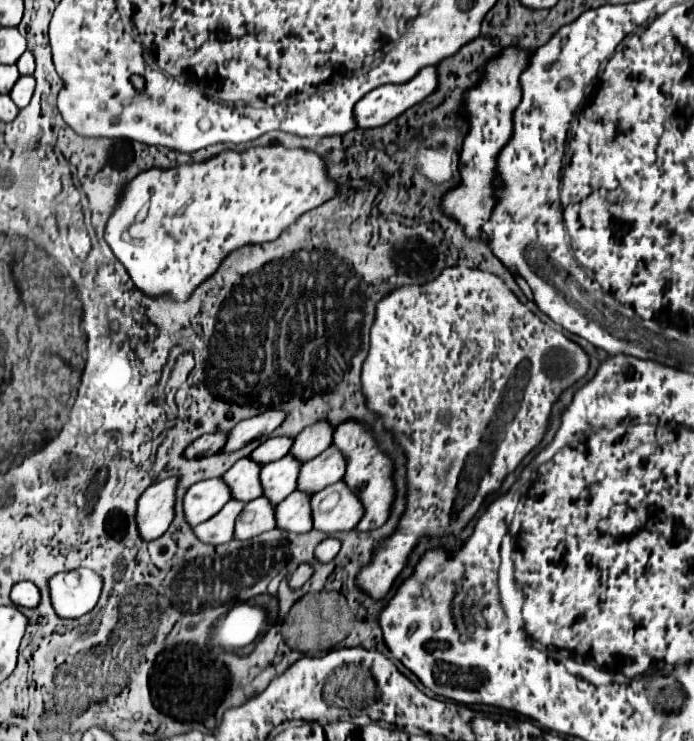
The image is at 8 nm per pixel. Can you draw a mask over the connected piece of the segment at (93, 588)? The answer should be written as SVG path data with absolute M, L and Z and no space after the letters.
M89 568L61 572L49 580L51 602L61 618L81 618L91 612L101 596L103 580Z

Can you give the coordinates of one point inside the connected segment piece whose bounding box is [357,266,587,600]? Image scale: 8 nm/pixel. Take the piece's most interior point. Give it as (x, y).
(462, 350)

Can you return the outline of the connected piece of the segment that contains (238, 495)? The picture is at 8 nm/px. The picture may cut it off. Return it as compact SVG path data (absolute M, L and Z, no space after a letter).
M245 456L245 458L237 460L223 474L223 480L229 484L235 500L249 502L249 500L255 500L255 498L263 496L263 488L261 488L261 482L259 482L261 468L263 466L253 462L251 456Z

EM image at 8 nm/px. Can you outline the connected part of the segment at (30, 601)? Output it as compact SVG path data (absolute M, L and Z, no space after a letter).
M21 582L15 584L11 590L11 600L15 606L25 606L25 608L35 608L41 602L41 592L33 582Z

